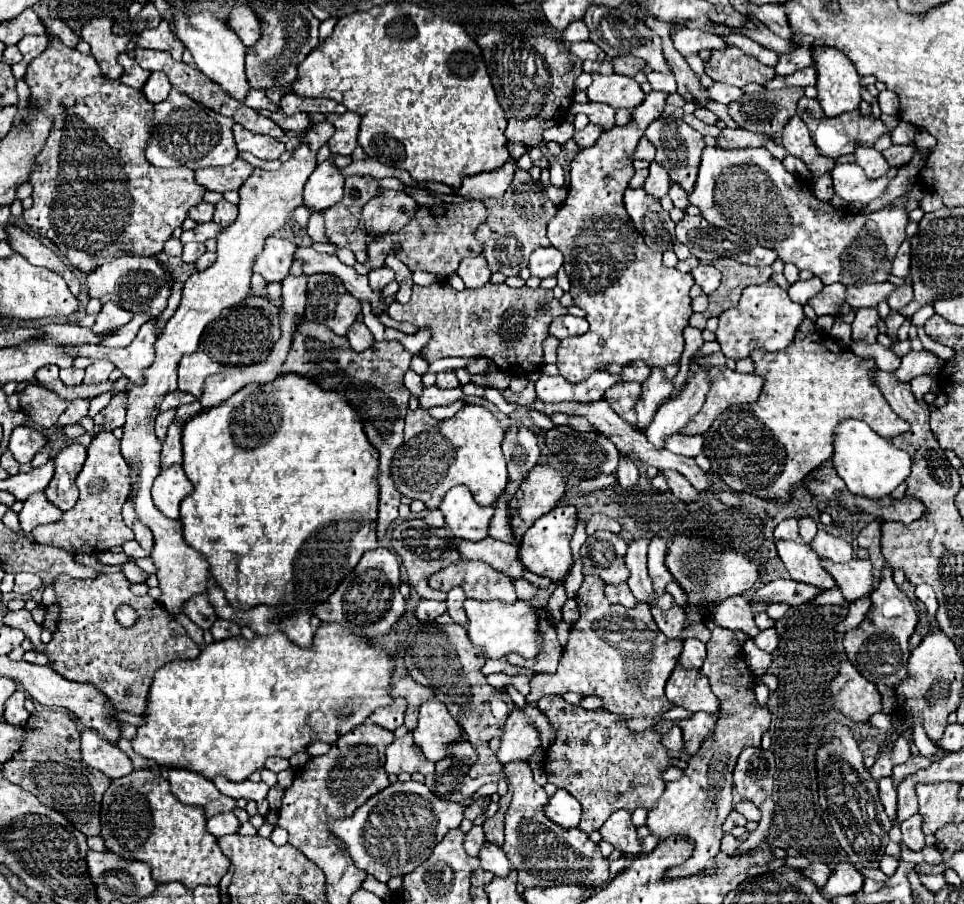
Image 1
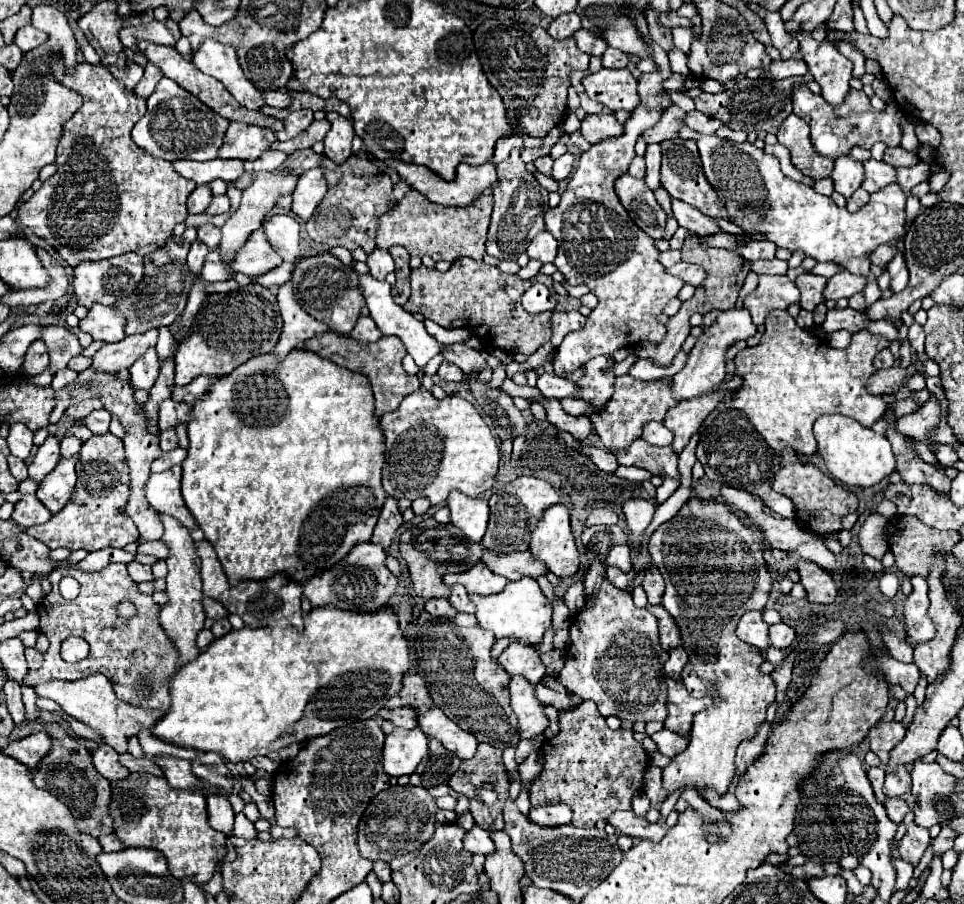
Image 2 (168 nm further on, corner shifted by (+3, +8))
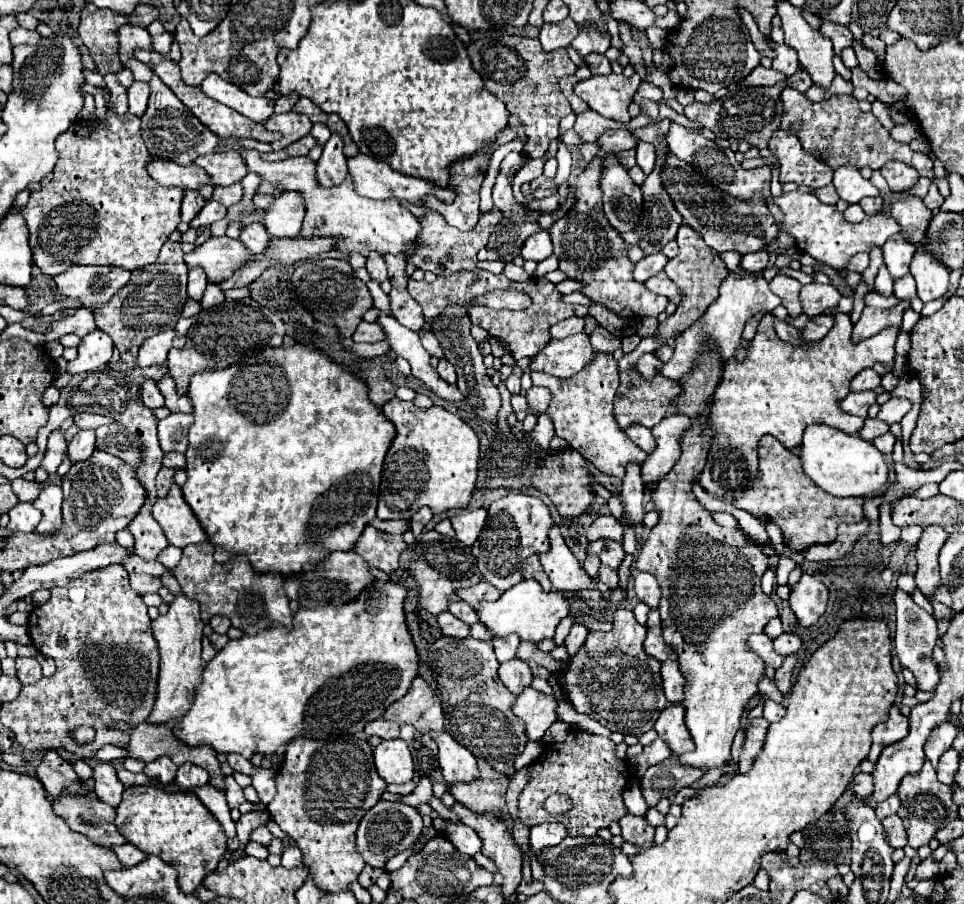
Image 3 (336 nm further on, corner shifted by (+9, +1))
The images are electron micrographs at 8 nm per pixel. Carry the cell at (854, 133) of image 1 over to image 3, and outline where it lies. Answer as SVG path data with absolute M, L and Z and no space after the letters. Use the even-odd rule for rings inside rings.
M784 87L782 91L782 103L784 103L784 115L782 115L782 129L786 131L792 131L802 147L806 149L806 153L814 155L816 159L824 161L826 165L830 165L832 169L840 167L840 165L854 165L854 167L864 167L868 165L870 169L880 169L884 163L888 161L902 161L906 165L912 165L914 169L918 169L920 175L926 175L926 177L934 177L934 171L932 171L932 159L924 153L916 153L910 149L910 145L906 143L898 143L890 137L888 129L882 127L882 123L874 117L874 113L864 113L860 111L858 107L858 99L852 97L852 95L832 95L830 101L824 101L824 103L812 103L804 97L804 93L792 89L792 87Z

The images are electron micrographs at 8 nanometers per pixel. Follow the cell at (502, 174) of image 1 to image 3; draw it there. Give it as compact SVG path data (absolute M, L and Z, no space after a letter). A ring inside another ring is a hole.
M356 155L356 157L350 157L348 159L348 171L354 179L354 189L364 195L364 197L370 197L370 199L386 199L386 197L396 197L398 201L410 201L414 205L424 205L424 197L428 195L434 195L436 199L444 201L444 203L452 203L456 193L452 187L448 189L440 189L436 187L434 183L426 181L426 179L418 179L418 177L410 177L410 175L402 175L394 169L390 169L390 165L382 163L382 161L374 161L374 157L368 157L368 155Z

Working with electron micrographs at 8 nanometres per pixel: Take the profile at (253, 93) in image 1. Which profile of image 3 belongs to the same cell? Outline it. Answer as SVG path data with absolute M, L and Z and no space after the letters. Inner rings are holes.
M298 95L278 97L278 99L276 99L276 105L274 105L274 113L288 113L288 111L292 111L292 107L294 107L294 103L296 103L298 99L300 99Z

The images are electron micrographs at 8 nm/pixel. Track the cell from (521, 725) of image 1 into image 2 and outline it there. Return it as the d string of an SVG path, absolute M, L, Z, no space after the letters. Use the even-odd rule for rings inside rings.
M514 676L510 682L510 704L518 716L520 736L534 738L548 728L548 718L544 714L544 704L534 694L534 684L524 676Z

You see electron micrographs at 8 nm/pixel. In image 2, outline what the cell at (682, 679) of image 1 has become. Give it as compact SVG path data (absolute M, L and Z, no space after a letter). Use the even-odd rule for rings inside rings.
M666 678L668 684L668 718L664 720L664 728L688 736L692 728L692 718L700 710L706 710L712 706L712 698L692 698L682 682L676 682L672 678Z

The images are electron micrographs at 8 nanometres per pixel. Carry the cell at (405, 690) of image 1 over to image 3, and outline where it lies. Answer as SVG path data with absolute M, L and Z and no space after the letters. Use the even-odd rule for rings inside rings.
M380 717L370 722L370 725L366 725L364 729L366 735L378 735L382 739L394 739L400 735L400 725L392 721L387 721L383 717Z

